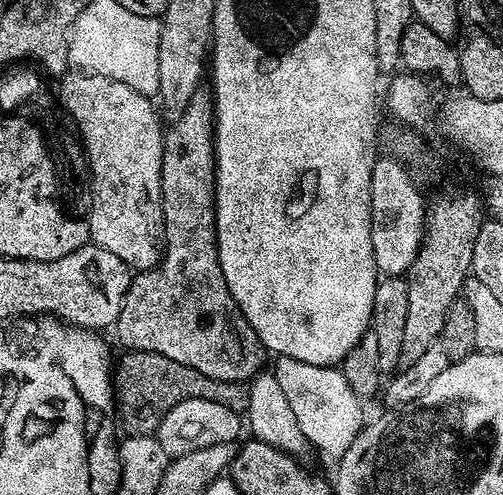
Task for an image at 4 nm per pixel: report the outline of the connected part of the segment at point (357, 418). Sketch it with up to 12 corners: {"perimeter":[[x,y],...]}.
{"perimeter":[[272,365],[307,445],[341,460],[364,427],[341,367]]}

